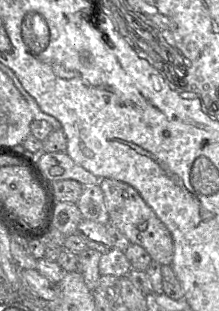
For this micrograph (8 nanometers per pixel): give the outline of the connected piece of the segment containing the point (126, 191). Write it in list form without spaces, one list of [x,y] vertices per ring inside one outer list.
[[[109,178],[101,179],[99,186],[104,194],[109,221],[131,244],[144,248],[153,261],[158,262],[160,265],[171,265],[174,257],[172,235],[155,212],[142,199],[138,191],[127,183]]]

